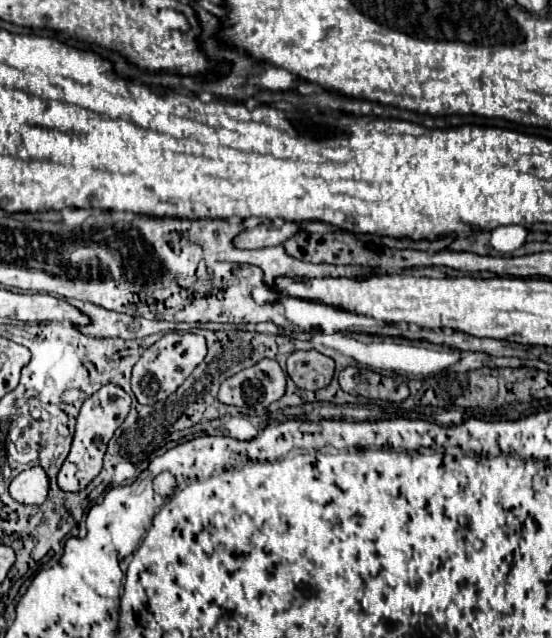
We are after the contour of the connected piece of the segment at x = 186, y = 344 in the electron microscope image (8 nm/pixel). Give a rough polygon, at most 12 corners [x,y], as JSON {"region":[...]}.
{"region":[[167,332],[133,366],[131,388],[155,404],[205,356],[205,338]]}

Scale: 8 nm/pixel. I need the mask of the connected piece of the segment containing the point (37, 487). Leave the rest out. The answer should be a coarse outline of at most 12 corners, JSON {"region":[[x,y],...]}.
{"region":[[41,466],[13,478],[9,492],[21,504],[43,504],[49,476]]}

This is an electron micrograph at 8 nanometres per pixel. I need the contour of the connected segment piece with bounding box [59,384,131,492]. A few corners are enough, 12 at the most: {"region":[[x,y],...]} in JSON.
{"region":[[105,384],[83,402],[61,490],[79,492],[101,472],[131,396]]}

